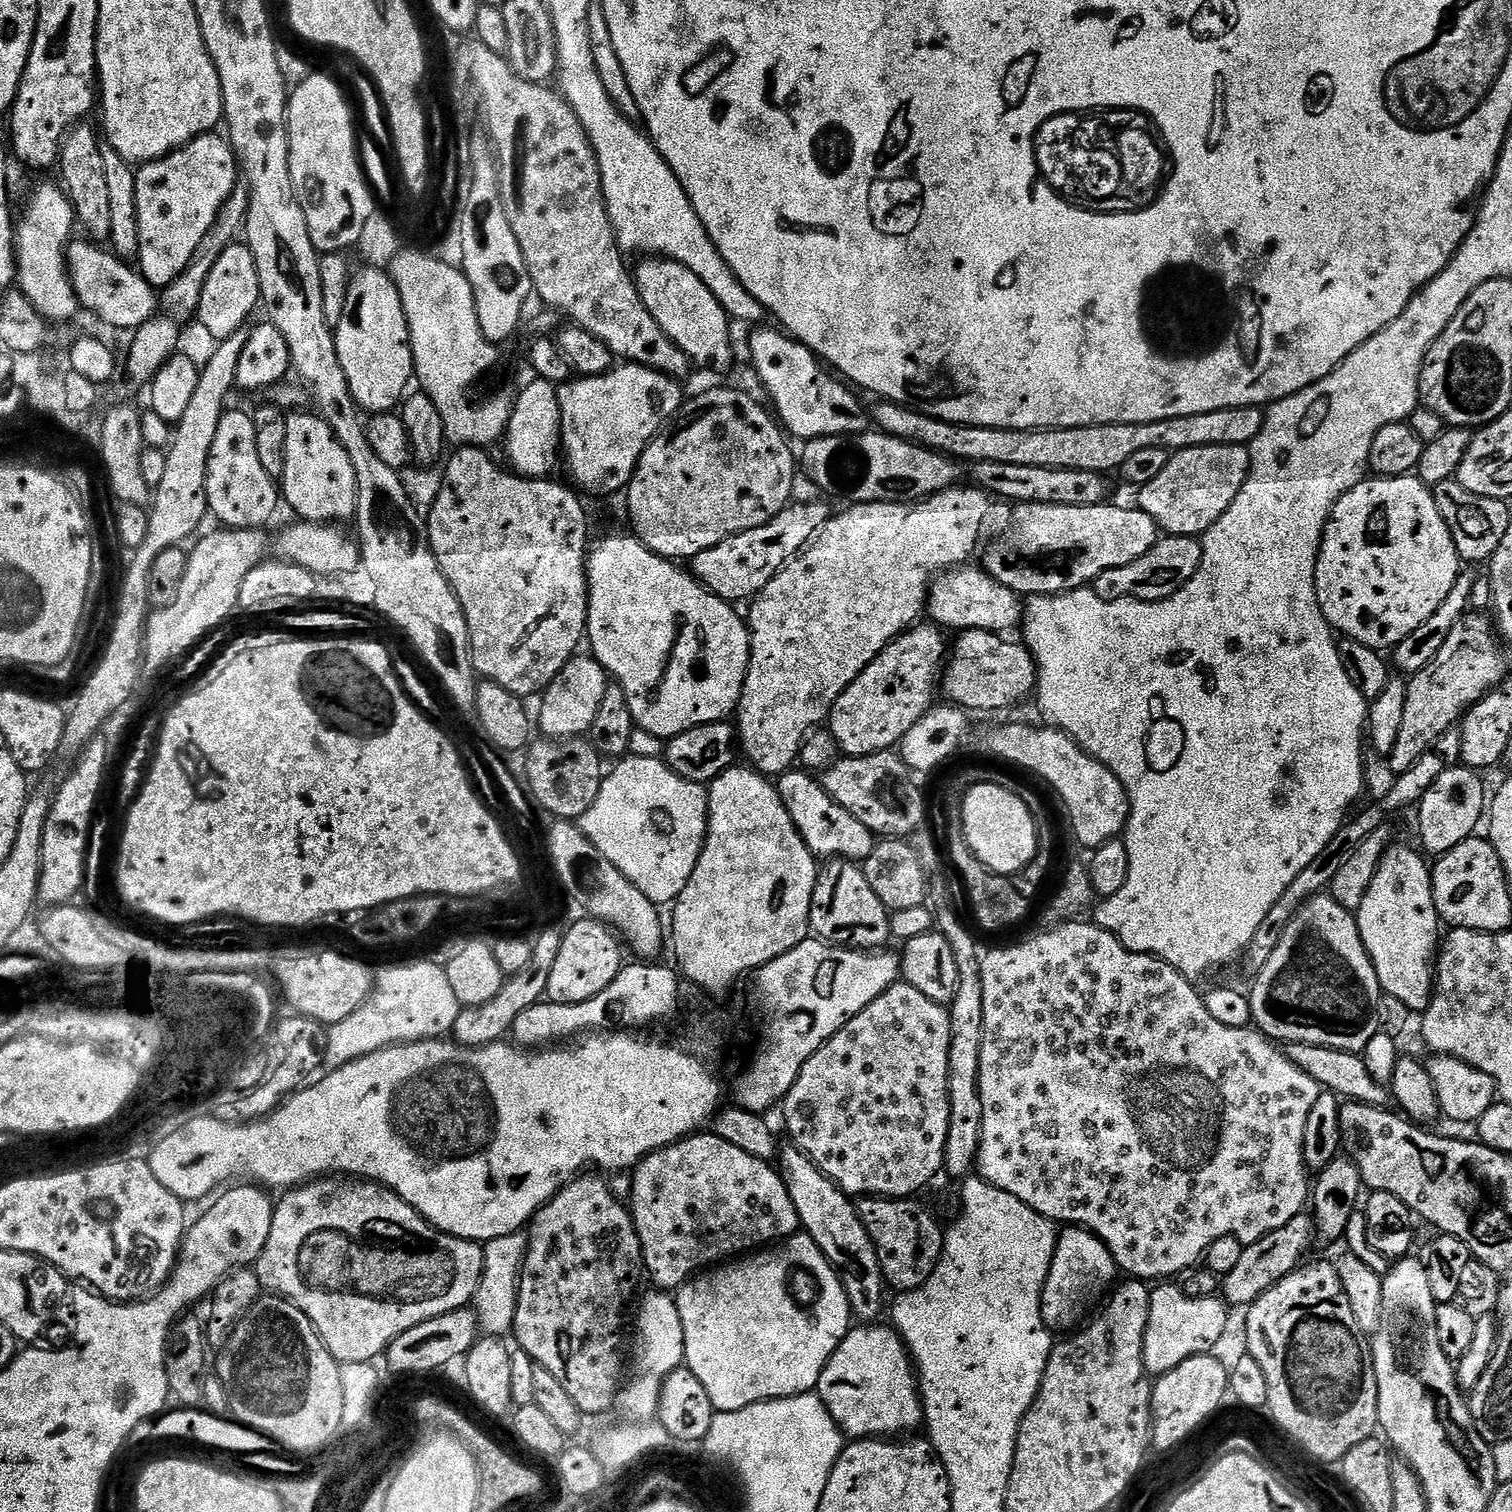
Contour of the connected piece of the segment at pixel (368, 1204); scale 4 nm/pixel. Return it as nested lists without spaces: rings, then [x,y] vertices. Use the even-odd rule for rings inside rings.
[[[317,1178],[285,1191],[281,1196],[284,1197],[278,1200],[272,1209],[270,1238],[266,1238],[266,1246],[254,1265],[256,1277],[260,1279],[261,1289],[279,1294],[285,1300],[293,1300],[305,1312],[310,1322],[314,1322],[326,1350],[330,1350],[330,1354],[335,1360],[339,1360],[341,1365],[372,1362],[377,1359],[375,1356],[383,1357],[389,1344],[394,1342],[394,1338],[398,1338],[398,1334],[406,1334],[410,1326],[418,1326],[430,1318],[438,1318],[447,1312],[469,1307],[470,1301],[480,1288],[480,1280],[484,1276],[483,1247],[475,1240],[463,1240],[435,1228],[415,1208],[411,1208],[397,1192],[385,1188],[383,1183],[363,1178]]]

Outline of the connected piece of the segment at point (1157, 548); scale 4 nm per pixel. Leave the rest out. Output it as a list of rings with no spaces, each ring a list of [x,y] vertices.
[[[1165,535],[1157,539],[1154,547],[1146,550],[1142,558],[1134,558],[1134,562],[1126,562],[1126,566],[1114,566],[1114,570],[1098,574],[1094,591],[1103,600],[1165,600],[1194,578],[1201,562],[1202,543],[1197,537]]]

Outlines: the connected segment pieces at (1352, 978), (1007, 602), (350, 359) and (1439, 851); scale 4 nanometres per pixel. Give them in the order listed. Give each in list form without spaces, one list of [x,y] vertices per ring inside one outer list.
[[[1331,894],[1312,896],[1296,911],[1278,946],[1274,946],[1274,954],[1266,958],[1262,970],[1255,973],[1253,980],[1256,981],[1248,992],[1252,1024],[1273,1042],[1284,1040],[1285,1045],[1326,1046],[1360,1054],[1378,1031],[1376,1007],[1382,1001],[1382,989],[1374,962],[1370,962],[1355,915],[1338,906]]]
[[[957,566],[949,568],[933,579],[928,589],[927,615],[931,623],[941,629],[986,630],[997,634],[1008,634],[1011,628],[1019,629],[1024,619],[1025,605],[1014,590],[1002,586],[983,567]]]
[[[362,268],[348,282],[345,309],[334,329],[338,362],[342,362],[342,374],[346,374],[350,394],[361,410],[368,414],[391,412],[405,399],[408,383],[414,380],[408,319],[398,286],[387,271]]]
[[[1457,766],[1446,770],[1446,774],[1438,774],[1434,786],[1426,790],[1418,805],[1420,840],[1424,843],[1425,853],[1433,852],[1433,857],[1439,858],[1445,852],[1454,850],[1458,842],[1469,839],[1479,824],[1481,827],[1486,816],[1486,796],[1484,800],[1484,784],[1480,776],[1477,769]]]

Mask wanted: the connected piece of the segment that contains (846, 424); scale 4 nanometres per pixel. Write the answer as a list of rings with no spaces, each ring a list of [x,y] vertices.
[[[779,327],[760,328],[748,340],[748,356],[752,359],[752,368],[756,371],[759,380],[768,392],[774,406],[777,419],[783,429],[791,436],[798,437],[802,442],[815,440],[826,436],[854,436],[869,431],[870,416],[861,402],[846,388],[839,379],[834,380],[832,375],[804,344],[799,344],[787,332]]]

